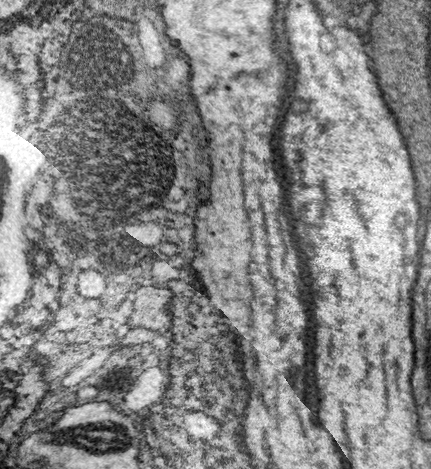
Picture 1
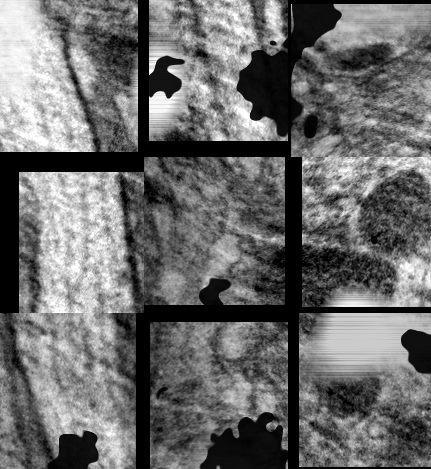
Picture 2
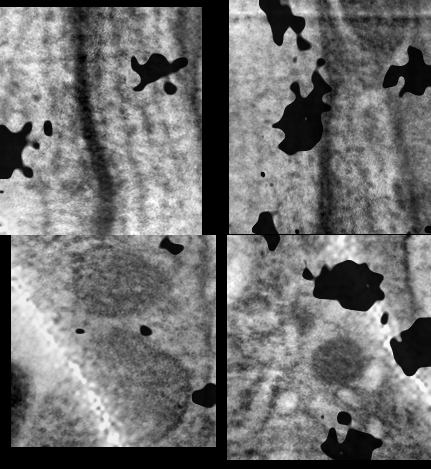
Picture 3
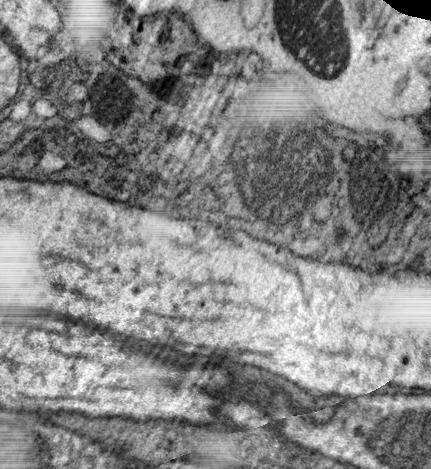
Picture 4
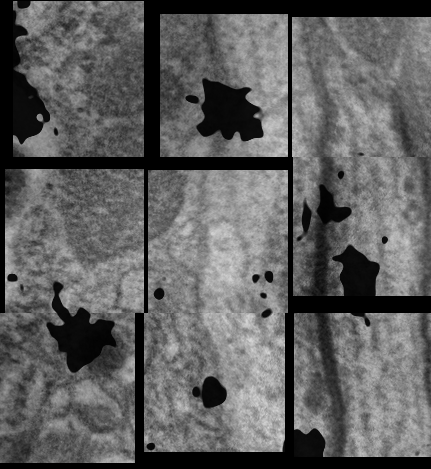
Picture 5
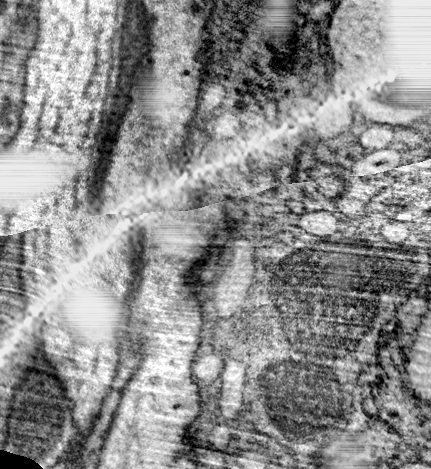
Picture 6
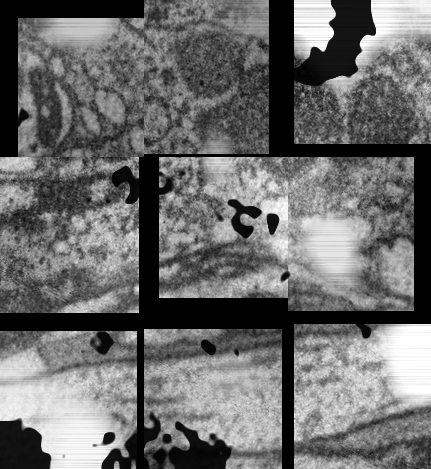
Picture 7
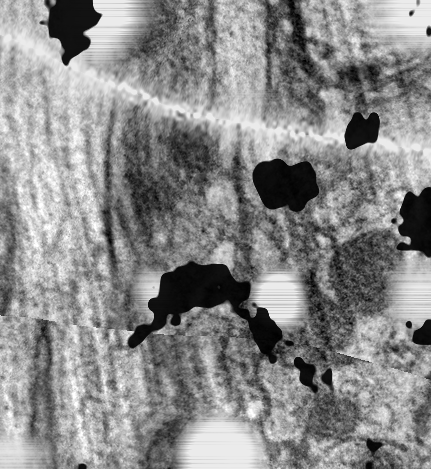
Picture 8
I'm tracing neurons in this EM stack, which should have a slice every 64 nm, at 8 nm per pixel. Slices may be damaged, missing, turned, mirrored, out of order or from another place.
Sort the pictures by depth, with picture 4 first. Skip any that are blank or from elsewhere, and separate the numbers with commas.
4, 3, 5, 1, 6, 7, 2, 8

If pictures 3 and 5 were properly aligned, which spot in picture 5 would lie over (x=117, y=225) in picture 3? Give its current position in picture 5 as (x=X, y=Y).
(x=348, y=447)

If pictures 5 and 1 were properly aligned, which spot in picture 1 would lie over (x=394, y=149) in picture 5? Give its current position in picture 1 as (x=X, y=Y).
(x=373, y=119)

